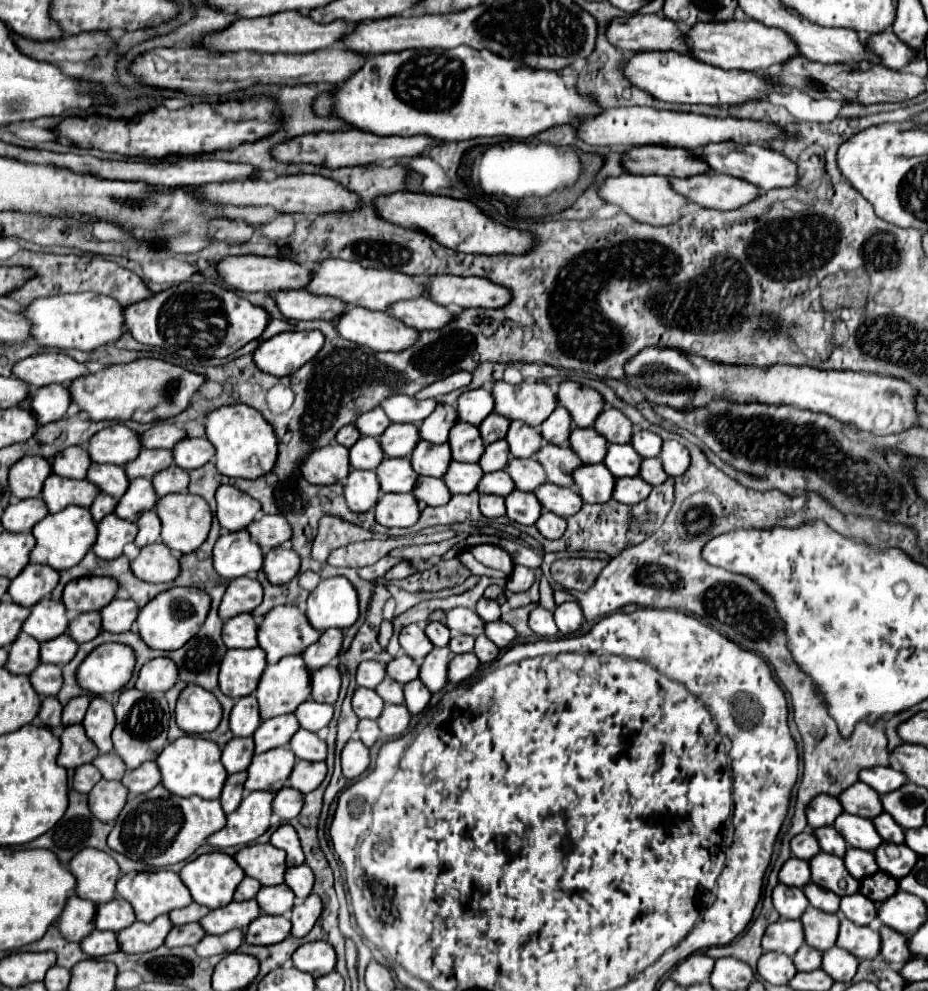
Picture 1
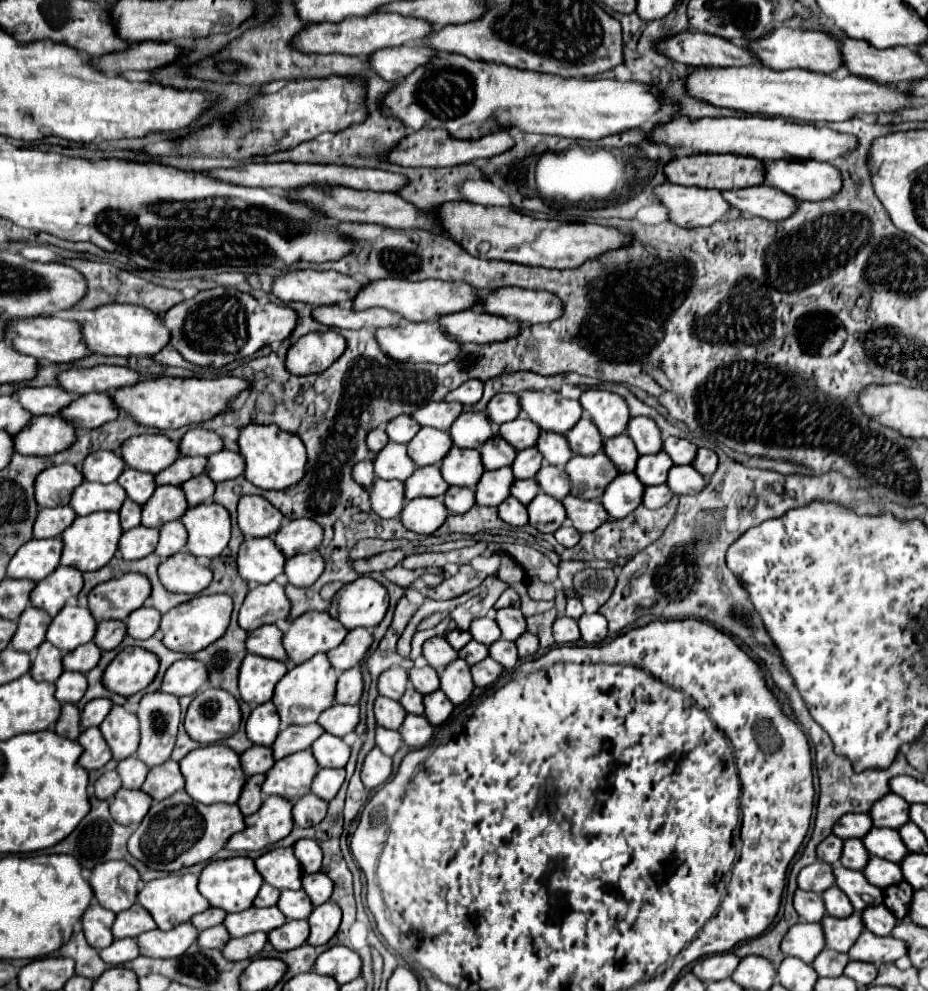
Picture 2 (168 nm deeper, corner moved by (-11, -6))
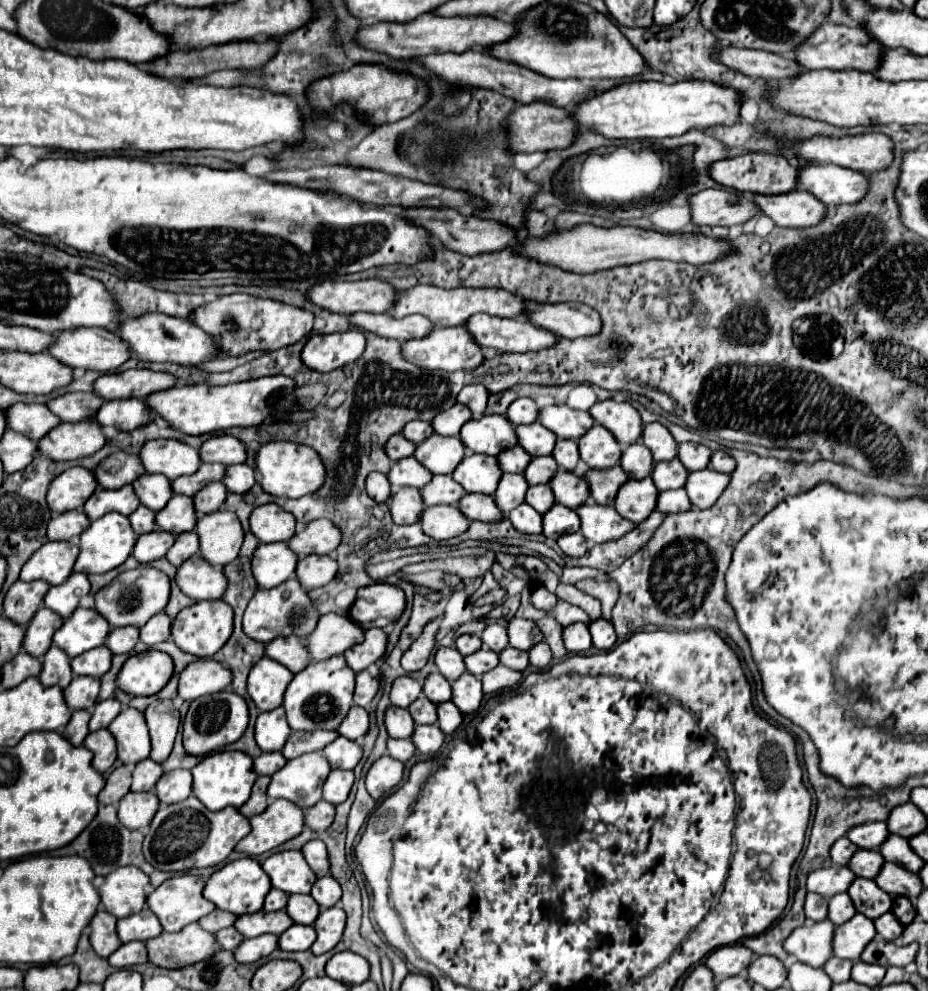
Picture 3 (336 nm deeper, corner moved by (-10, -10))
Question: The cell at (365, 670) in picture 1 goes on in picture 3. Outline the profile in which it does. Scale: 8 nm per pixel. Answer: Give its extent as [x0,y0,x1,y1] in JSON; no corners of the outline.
[391,676,423,708]

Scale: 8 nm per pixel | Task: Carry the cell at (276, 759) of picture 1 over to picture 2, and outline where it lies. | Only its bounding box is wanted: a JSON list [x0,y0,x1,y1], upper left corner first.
[262,750,318,802]

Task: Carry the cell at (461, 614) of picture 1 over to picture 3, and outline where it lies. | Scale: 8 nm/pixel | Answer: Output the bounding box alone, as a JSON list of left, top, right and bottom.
[481,624,509,652]

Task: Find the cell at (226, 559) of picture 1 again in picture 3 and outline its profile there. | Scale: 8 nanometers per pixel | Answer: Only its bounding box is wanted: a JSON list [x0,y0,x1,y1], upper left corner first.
[253,542,297,588]

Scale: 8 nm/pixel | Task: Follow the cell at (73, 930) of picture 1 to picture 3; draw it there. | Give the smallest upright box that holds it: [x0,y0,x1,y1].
[91,912,123,958]

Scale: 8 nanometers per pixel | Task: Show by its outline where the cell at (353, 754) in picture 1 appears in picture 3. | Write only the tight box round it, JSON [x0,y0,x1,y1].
[365,756,405,800]

